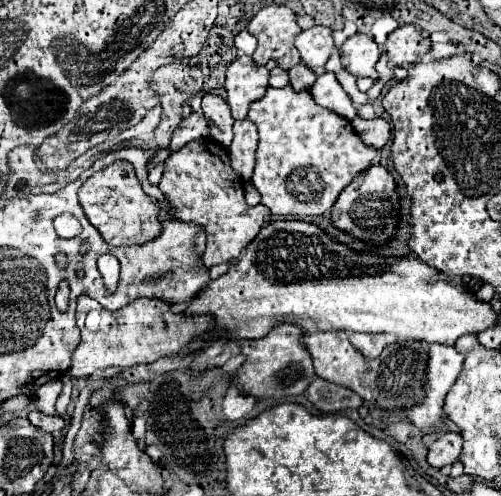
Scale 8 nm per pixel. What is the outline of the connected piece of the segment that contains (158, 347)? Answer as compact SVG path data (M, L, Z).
M81 296L77 300L77 326L81 330L81 344L73 352L67 374L73 378L87 378L97 370L131 368L135 364L151 364L157 358L173 356L177 350L185 350L195 336L207 334L213 328L213 320L207 316L173 314L167 302L149 298L137 298L123 310L109 312L99 302Z

